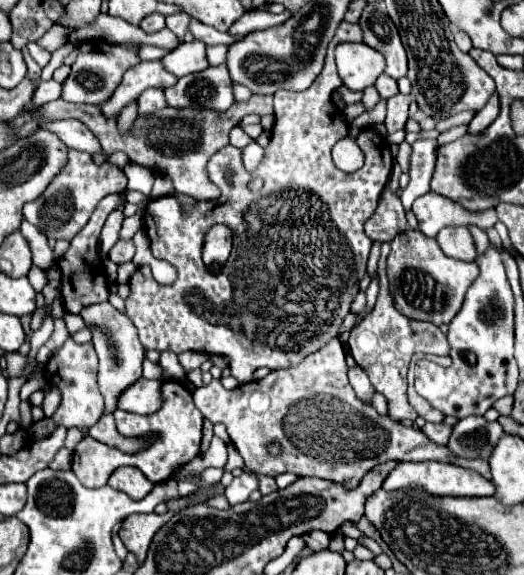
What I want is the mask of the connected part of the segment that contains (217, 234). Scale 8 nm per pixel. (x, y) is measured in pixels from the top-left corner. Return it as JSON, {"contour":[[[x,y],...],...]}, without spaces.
{"contour":[[[225,225],[211,227],[207,231],[205,243],[203,243],[203,263],[205,265],[213,265],[213,263],[223,265],[229,257],[231,241],[233,241],[233,235],[231,235],[229,227],[225,227]]]}

